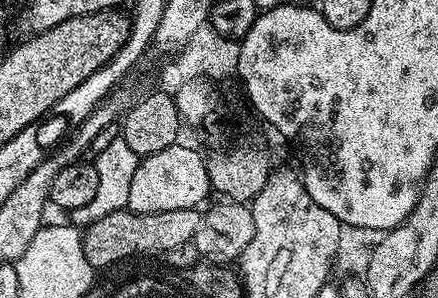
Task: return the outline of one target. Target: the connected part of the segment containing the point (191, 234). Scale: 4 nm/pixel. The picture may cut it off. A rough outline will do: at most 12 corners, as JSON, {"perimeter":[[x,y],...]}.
{"perimeter":[[197,208],[106,213],[89,228],[92,263],[195,240]]}

